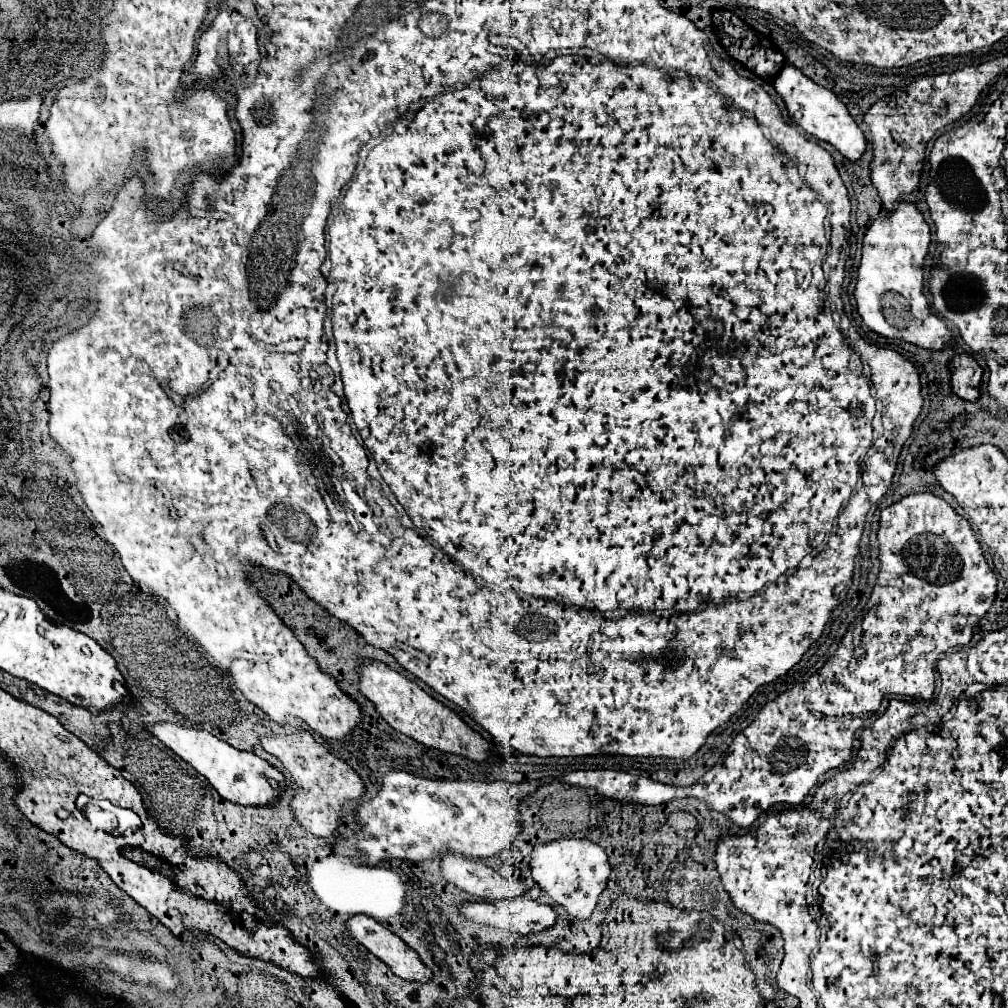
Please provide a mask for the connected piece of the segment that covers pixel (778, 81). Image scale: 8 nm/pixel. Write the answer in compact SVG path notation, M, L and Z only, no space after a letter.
M786 63L784 69L778 73L778 77L774 79L774 89L784 99L790 119L796 125L800 125L806 133L814 135L820 141L830 143L852 163L862 159L862 155L866 151L866 137L864 137L862 129L856 125L856 121L852 119L846 105L830 89L816 85L812 79L808 79L800 69L796 69L790 63Z

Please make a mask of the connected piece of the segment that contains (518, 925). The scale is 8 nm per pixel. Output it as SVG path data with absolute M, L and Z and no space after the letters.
M530 897L502 899L496 903L464 903L460 913L464 913L470 921L500 927L520 935L544 931L558 921L558 915L550 905L538 903Z

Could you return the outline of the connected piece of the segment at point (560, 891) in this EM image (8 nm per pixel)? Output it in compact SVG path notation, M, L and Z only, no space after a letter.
M556 839L548 843L538 843L530 857L542 857L542 861L532 861L542 865L540 869L530 869L532 879L572 917L586 919L592 915L600 893L606 889L610 877L610 863L606 851L588 839Z

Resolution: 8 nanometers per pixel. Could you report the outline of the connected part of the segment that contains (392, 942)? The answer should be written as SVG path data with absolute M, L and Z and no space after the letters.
M354 915L348 921L348 929L358 943L362 943L380 961L384 961L400 979L428 983L434 977L414 949L410 949L398 935L382 927L372 917Z

